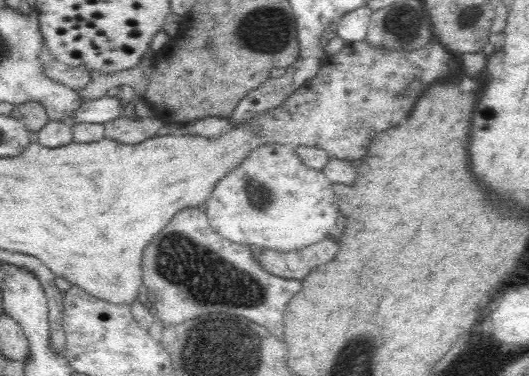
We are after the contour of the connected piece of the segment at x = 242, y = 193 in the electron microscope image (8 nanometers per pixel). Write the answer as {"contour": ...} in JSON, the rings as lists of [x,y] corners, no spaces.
{"contour":[[[258,145],[242,159],[240,165],[236,165],[226,177],[222,177],[214,189],[210,191],[210,197],[204,201],[206,209],[204,213],[210,219],[210,225],[216,233],[220,233],[224,239],[240,245],[256,245],[262,249],[274,249],[280,253],[288,251],[300,251],[304,247],[316,245],[318,241],[324,241],[330,237],[332,229],[338,225],[340,211],[336,209],[336,193],[332,189],[332,181],[324,175],[324,171],[310,169],[306,163],[298,157],[296,149],[290,149],[286,145]]]}

